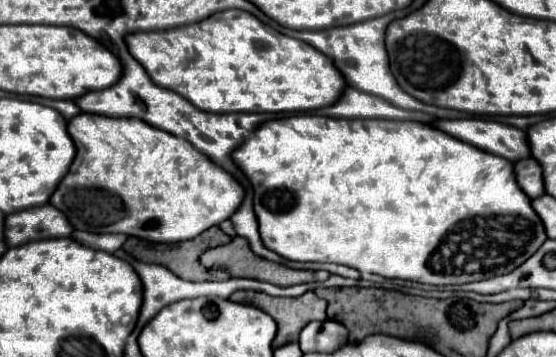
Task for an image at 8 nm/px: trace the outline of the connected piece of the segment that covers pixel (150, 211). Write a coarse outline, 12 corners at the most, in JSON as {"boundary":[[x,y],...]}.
{"boundary":[[139,118],[69,120],[49,202],[77,230],[183,242],[245,188]]}

